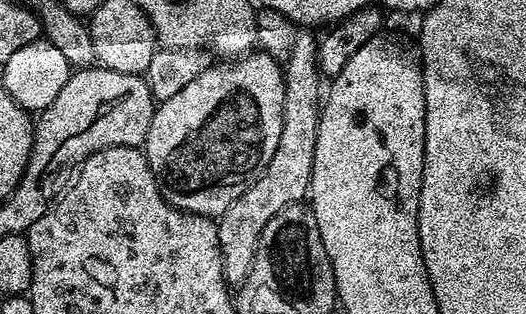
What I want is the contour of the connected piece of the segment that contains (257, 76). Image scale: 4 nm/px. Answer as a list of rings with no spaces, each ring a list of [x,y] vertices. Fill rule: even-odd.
[[[246,52],[232,60],[221,60],[218,63],[218,66],[217,63],[210,64],[203,72],[199,72],[199,76],[195,76],[195,80],[191,80],[191,84],[187,84],[187,88],[183,88],[183,92],[175,92],[171,100],[160,103],[154,109],[151,128],[147,132],[143,147],[151,172],[161,185],[161,194],[167,201],[176,210],[186,210],[188,214],[202,214],[203,217],[211,219],[216,219],[223,212],[227,212],[227,208],[231,208],[231,204],[235,204],[235,200],[239,200],[239,196],[243,196],[243,192],[247,192],[247,188],[251,188],[251,184],[255,184],[255,180],[261,178],[261,173],[267,168],[271,156],[275,156],[275,148],[279,148],[279,132],[283,128],[285,88],[282,63],[267,53]]]

